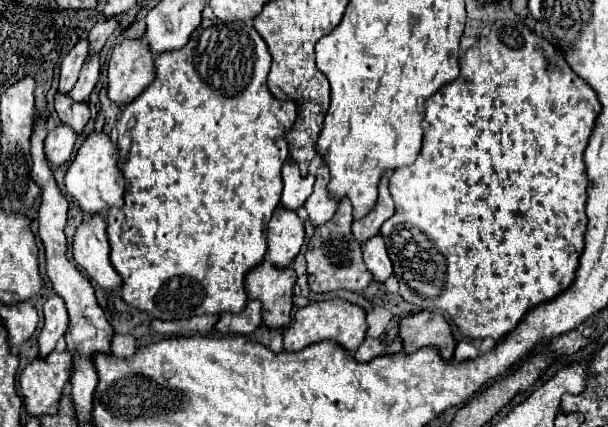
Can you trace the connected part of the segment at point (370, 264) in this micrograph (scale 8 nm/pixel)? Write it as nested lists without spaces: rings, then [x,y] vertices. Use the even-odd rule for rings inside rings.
[[[373,237],[369,245],[363,245],[363,259],[375,281],[385,283],[385,279],[393,273],[391,259],[387,257],[387,249],[381,237]]]

